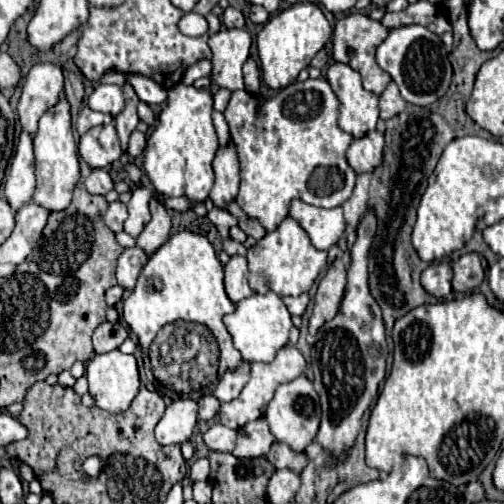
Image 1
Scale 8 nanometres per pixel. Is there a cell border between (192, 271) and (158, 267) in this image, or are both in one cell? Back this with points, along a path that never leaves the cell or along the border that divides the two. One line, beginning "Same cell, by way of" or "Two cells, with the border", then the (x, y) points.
Same cell, by way of (165, 273)

